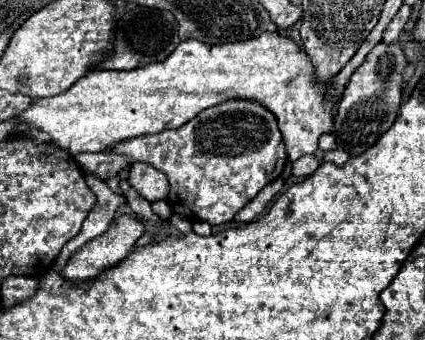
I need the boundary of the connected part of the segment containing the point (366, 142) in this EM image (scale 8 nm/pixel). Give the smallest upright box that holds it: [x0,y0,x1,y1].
[334,43,408,155]

